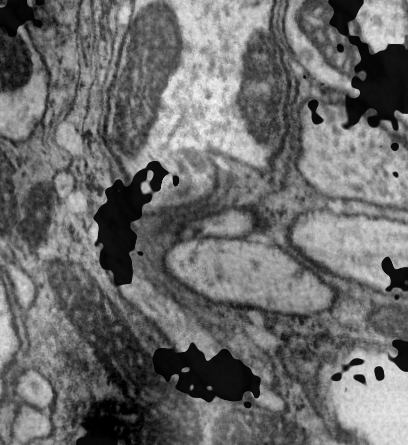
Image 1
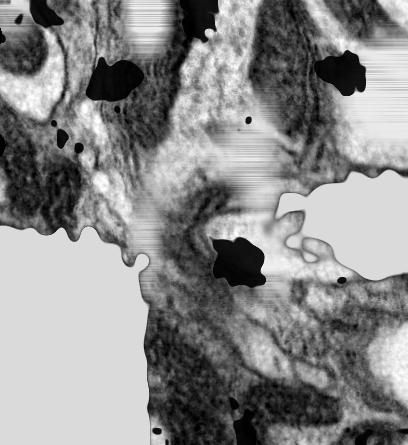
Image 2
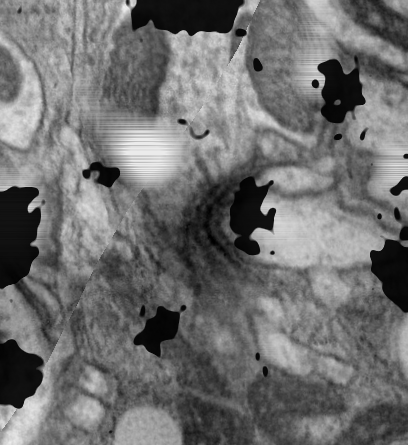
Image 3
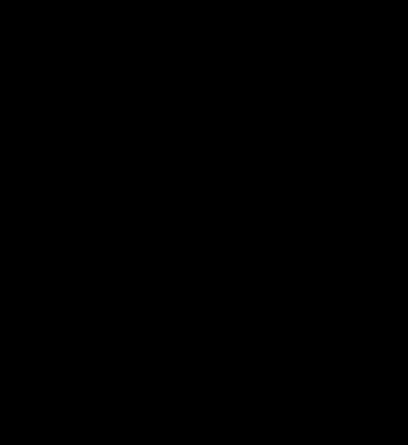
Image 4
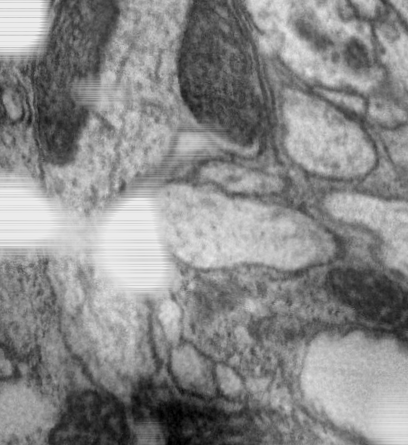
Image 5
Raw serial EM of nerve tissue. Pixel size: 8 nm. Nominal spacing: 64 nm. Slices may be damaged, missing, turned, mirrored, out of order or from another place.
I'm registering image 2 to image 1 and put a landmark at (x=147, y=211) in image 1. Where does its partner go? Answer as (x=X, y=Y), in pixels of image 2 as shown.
(x=169, y=188)

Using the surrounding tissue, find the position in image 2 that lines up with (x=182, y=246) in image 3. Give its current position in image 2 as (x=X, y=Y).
(x=178, y=253)

